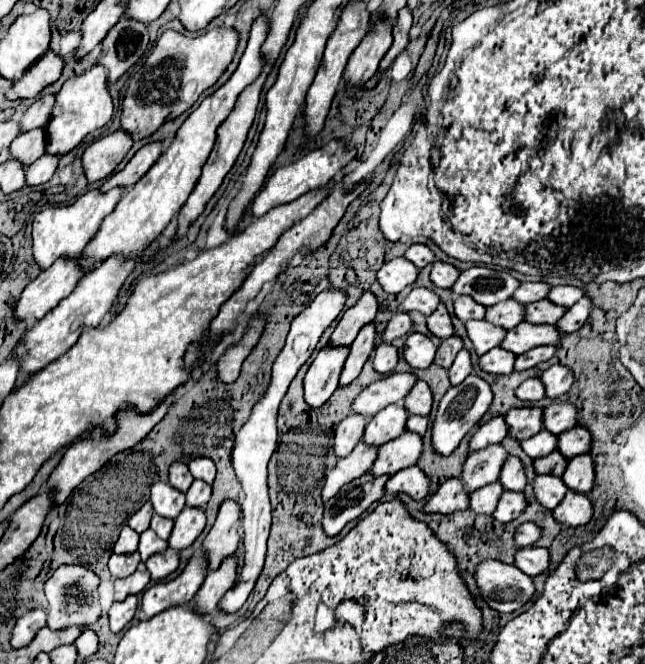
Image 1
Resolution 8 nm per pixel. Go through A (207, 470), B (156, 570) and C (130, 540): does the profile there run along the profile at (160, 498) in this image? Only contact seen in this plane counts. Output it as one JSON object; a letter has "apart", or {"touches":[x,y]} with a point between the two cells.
{"A":"apart","B":"apart","C":"apart"}

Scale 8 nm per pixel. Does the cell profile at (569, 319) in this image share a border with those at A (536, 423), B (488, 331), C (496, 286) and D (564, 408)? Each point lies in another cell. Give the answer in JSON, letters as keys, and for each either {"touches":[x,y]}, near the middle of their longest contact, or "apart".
{"A":"apart","B":"apart","C":"apart","D":"apart"}

